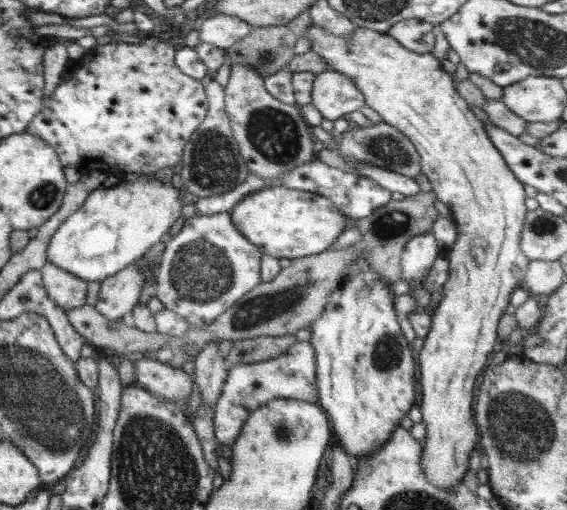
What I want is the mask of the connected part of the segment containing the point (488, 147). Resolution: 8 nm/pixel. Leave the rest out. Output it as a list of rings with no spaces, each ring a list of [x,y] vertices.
[[[314,23],[306,28],[303,36],[310,38],[310,46],[312,52],[316,52],[329,68],[334,72],[340,72],[343,76],[346,76],[352,83],[362,92],[366,104],[370,108],[374,109],[376,114],[380,114],[380,118],[386,123],[390,124],[400,130],[412,144],[414,144],[418,154],[420,154],[420,164],[422,164],[422,174],[429,178],[433,191],[435,192],[438,200],[444,202],[451,211],[452,218],[456,223],[456,242],[453,244],[446,255],[449,258],[449,270],[450,278],[440,289],[444,293],[444,297],[440,300],[438,308],[431,311],[431,328],[429,334],[424,339],[424,348],[419,353],[415,353],[416,364],[420,371],[420,380],[422,385],[422,402],[420,404],[420,411],[422,412],[422,423],[426,427],[426,440],[423,442],[422,457],[420,457],[420,468],[424,468],[424,476],[428,478],[428,482],[444,490],[444,492],[452,492],[452,488],[456,488],[456,484],[463,482],[466,472],[469,470],[470,454],[472,450],[476,448],[476,443],[479,440],[479,432],[476,427],[474,418],[474,400],[475,400],[475,384],[479,380],[480,374],[487,366],[487,361],[493,354],[494,344],[498,340],[497,327],[502,316],[506,314],[506,307],[509,304],[510,292],[514,288],[524,287],[524,276],[526,275],[526,269],[528,269],[529,260],[524,256],[522,250],[520,250],[520,235],[522,234],[522,227],[524,227],[524,219],[526,219],[526,205],[524,199],[526,195],[524,193],[524,183],[520,182],[514,173],[508,168],[502,154],[498,152],[498,149],[494,146],[494,143],[488,137],[486,129],[484,129],[484,123],[479,120],[474,112],[468,107],[468,103],[460,96],[460,93],[456,90],[453,76],[445,72],[441,62],[434,57],[431,53],[419,53],[409,51],[404,48],[396,39],[392,36],[388,36],[387,33],[381,33],[375,30],[370,30],[364,27],[356,27],[354,33],[350,37],[336,37],[332,33],[326,31],[322,27],[316,26]]]

